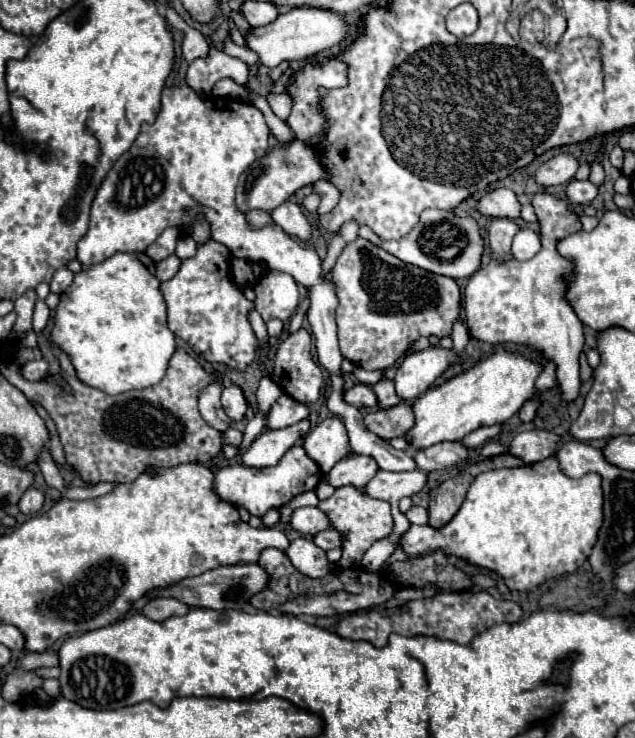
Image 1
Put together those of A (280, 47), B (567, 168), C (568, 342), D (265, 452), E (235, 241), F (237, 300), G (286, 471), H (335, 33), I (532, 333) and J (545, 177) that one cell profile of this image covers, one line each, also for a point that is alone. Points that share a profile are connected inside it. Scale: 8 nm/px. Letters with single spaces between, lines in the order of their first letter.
A H
B J
C I
D
E
F
G

